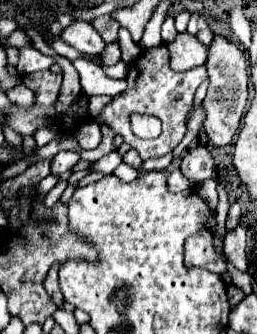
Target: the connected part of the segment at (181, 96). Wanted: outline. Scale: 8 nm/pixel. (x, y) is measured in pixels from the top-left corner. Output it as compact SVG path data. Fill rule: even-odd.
M166 46L144 50L136 58L136 62L130 64L128 90L120 98L112 100L102 110L102 118L116 134L120 134L124 138L124 142L128 142L134 150L138 150L142 160L164 156L164 154L172 152L182 142L184 132L186 132L186 118L188 118L188 112L192 108L194 94L196 94L198 86L204 80L206 80L206 66L198 66L198 68L192 68L188 72L178 74L168 64ZM130 112L138 112L138 114L148 114L148 116L160 118L162 120L162 134L156 140L140 140L138 136L134 136L132 130L130 130L130 120L128 120Z

